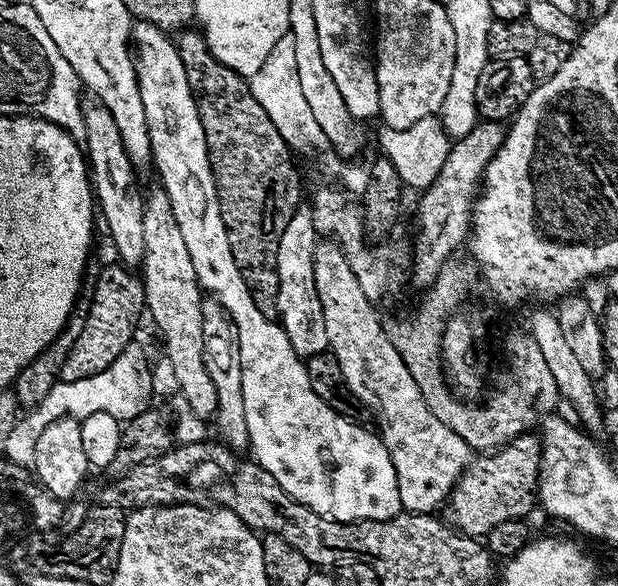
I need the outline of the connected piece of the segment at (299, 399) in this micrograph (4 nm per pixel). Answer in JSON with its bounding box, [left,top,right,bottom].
[134,23,403,523]

